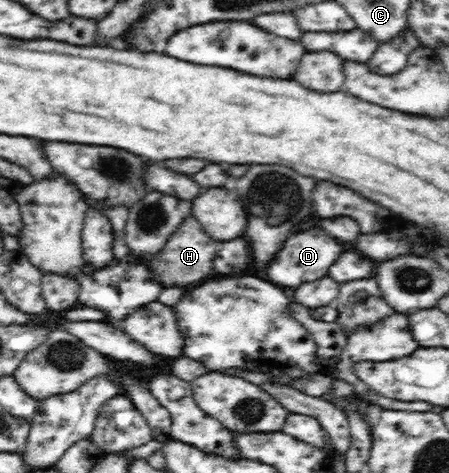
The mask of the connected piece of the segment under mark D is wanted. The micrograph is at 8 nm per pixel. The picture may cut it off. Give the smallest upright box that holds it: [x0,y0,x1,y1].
[266,230,344,289]

